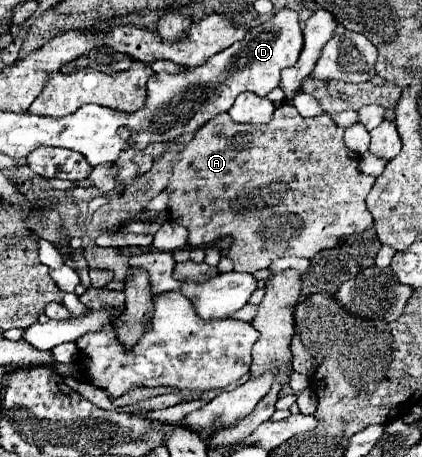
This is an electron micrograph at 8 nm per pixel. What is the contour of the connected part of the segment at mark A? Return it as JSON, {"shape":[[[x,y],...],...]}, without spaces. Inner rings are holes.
{"shape":[[[283,102],[281,106],[277,106],[275,112],[273,112],[273,118],[269,120],[269,124],[239,124],[239,122],[233,122],[229,118],[229,114],[215,116],[213,120],[209,120],[209,124],[205,124],[205,128],[199,128],[195,132],[195,136],[189,140],[189,144],[179,154],[179,160],[177,160],[177,164],[173,168],[173,178],[171,178],[169,186],[167,186],[167,192],[171,194],[169,214],[171,214],[173,222],[183,224],[189,230],[187,242],[191,246],[211,244],[211,242],[215,242],[215,240],[219,240],[223,236],[233,236],[235,242],[231,244],[229,258],[233,260],[237,272],[249,272],[249,274],[253,274],[257,270],[269,268],[269,264],[275,260],[275,256],[313,258],[321,250],[333,248],[341,238],[365,232],[373,224],[373,216],[365,208],[365,196],[369,194],[371,186],[375,184],[375,176],[367,176],[367,174],[359,172],[359,168],[357,168],[359,166],[359,154],[351,152],[345,146],[343,132],[345,132],[345,128],[339,126],[329,114],[321,114],[321,116],[313,116],[313,118],[303,118],[303,116],[299,116],[299,112],[295,110],[295,106],[291,102]]]}

